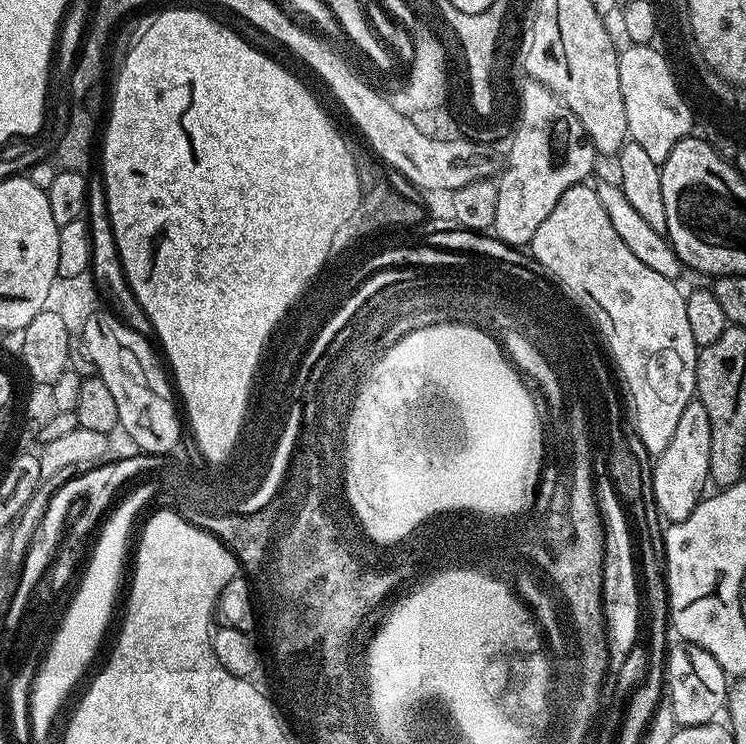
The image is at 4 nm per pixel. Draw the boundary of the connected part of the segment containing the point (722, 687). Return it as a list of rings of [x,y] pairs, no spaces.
[[[680,640],[668,652],[668,688],[666,684],[666,703],[674,710],[677,725],[689,728],[699,724],[711,724],[716,716],[725,711],[730,691],[730,677],[718,666],[718,662],[702,646],[691,644],[688,640]]]

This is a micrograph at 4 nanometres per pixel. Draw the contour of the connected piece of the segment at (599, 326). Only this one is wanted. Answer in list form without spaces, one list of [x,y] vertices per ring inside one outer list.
[[[587,183],[570,186],[570,190],[566,190],[566,194],[558,198],[554,210],[546,214],[546,222],[542,222],[538,230],[534,230],[530,251],[531,259],[549,277],[553,276],[551,279],[555,287],[591,321],[595,331],[602,337],[607,355],[615,371],[620,371],[624,388],[632,399],[632,412],[636,415],[636,437],[640,439],[642,446],[646,446],[649,457],[660,456],[662,450],[670,446],[674,430],[666,430],[666,424],[662,424],[660,412],[654,406],[688,404],[696,396],[695,366],[698,346],[694,342],[694,334],[690,334],[690,322],[686,318],[685,293],[676,289],[677,281],[658,274],[658,270],[650,270],[650,266],[643,264],[626,247],[626,242],[618,238],[618,230],[614,230],[606,210],[602,210],[602,202],[595,187]]]

